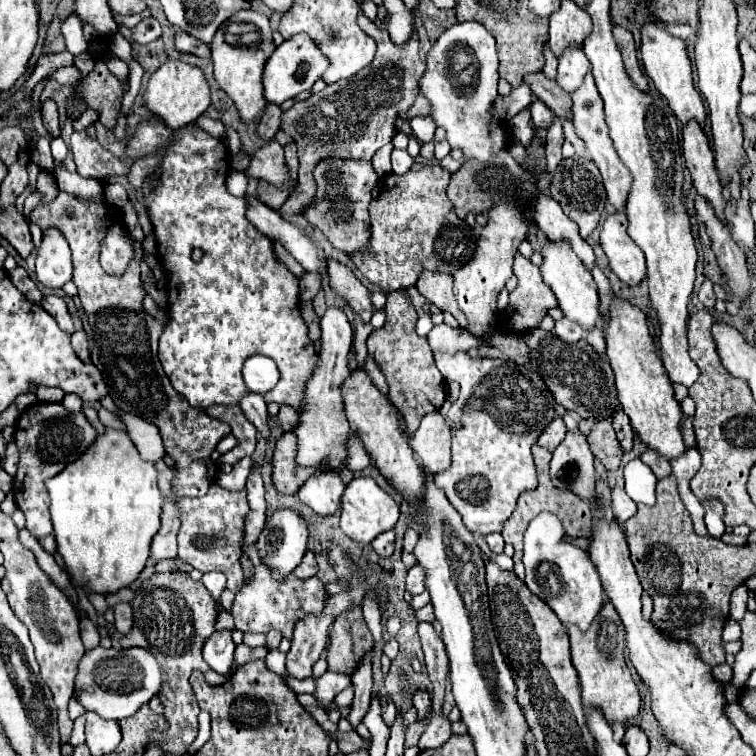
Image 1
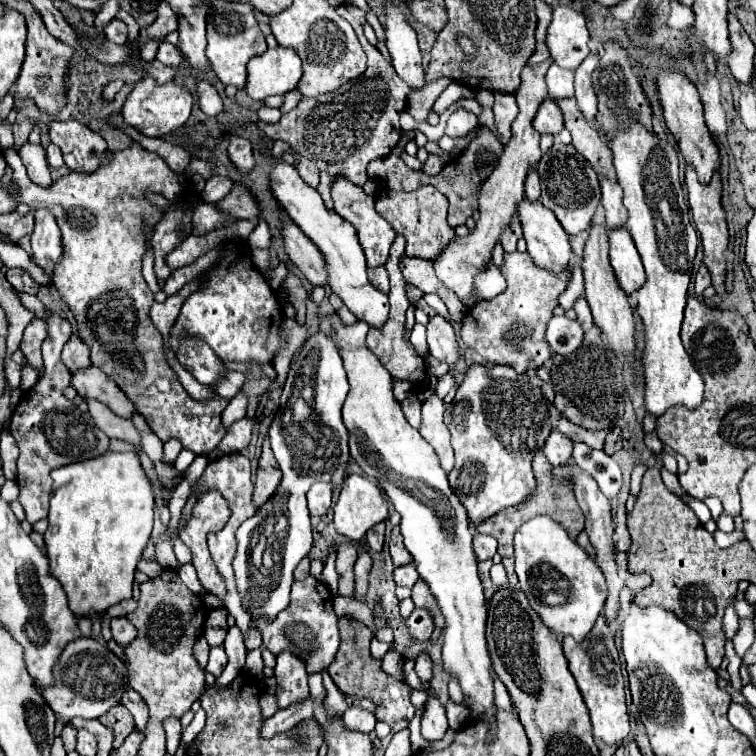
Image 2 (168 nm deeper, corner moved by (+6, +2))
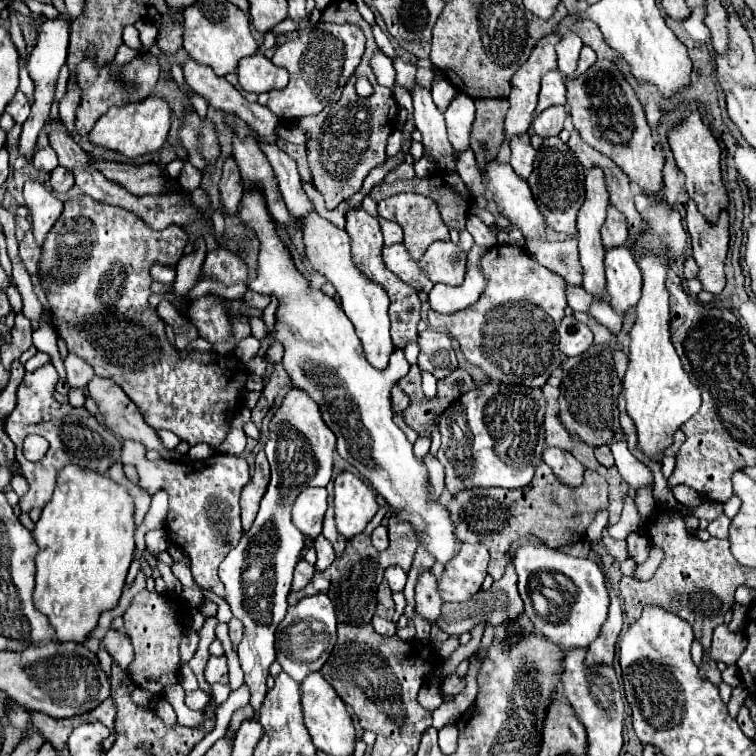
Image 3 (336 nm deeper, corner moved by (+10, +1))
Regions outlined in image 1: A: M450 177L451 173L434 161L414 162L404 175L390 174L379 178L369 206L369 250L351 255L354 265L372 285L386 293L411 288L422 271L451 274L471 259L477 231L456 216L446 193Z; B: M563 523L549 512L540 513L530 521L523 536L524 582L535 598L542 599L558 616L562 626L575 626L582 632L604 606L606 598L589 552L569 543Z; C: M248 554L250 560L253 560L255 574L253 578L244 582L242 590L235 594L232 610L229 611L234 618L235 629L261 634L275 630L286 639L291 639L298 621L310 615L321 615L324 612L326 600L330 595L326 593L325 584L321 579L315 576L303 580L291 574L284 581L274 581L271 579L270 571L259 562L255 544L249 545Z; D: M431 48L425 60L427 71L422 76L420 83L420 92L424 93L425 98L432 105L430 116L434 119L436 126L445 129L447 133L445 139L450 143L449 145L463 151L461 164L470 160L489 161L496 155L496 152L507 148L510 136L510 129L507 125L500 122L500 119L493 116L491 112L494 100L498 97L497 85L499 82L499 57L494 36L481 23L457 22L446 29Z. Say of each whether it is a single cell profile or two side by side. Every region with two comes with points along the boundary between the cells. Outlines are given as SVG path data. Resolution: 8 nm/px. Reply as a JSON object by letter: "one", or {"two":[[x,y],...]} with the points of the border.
{"A":"one","B":"one","C":"one","D":"one"}

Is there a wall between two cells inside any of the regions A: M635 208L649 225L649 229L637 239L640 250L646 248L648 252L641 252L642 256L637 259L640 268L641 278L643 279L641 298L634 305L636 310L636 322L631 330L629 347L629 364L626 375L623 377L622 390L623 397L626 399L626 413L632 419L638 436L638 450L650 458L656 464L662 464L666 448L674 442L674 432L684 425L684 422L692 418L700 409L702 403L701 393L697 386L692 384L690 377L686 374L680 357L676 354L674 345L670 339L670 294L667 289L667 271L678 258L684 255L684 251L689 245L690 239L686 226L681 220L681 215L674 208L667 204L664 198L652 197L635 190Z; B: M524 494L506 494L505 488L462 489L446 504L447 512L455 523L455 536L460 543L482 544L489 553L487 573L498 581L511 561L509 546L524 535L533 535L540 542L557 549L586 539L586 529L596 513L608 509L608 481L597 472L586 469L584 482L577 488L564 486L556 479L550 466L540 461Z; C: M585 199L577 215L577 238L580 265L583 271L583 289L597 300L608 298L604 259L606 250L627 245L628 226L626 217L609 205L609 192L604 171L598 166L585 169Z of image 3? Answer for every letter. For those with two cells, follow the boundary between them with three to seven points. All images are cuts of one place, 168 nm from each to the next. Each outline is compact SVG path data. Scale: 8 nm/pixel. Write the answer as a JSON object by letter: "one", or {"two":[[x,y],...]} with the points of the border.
{"A":"one","B":"one","C":{"two":[[610,206],[606,210],[605,219],[600,229],[600,240],[605,250]]}}

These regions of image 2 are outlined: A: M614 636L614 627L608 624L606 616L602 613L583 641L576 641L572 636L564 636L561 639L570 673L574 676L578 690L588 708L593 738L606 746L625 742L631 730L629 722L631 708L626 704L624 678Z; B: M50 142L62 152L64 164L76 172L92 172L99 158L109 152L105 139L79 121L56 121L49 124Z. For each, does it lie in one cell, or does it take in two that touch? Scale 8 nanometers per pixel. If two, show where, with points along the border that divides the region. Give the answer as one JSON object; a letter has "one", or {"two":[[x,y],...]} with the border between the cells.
{"A":"one","B":"one"}

